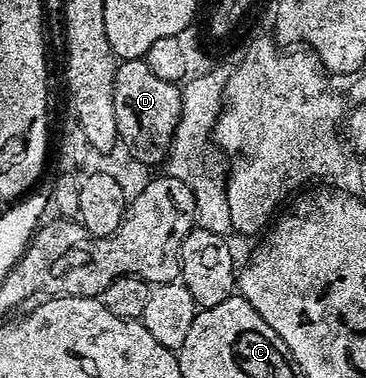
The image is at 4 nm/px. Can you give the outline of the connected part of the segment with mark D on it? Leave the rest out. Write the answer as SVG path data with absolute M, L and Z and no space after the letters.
M120 60L117 75L113 79L113 111L117 111L119 137L129 145L129 151L141 164L154 167L158 161L163 163L168 160L171 143L175 138L175 132L179 130L179 120L183 114L183 94L176 82L160 79L155 72L149 71L146 60Z

